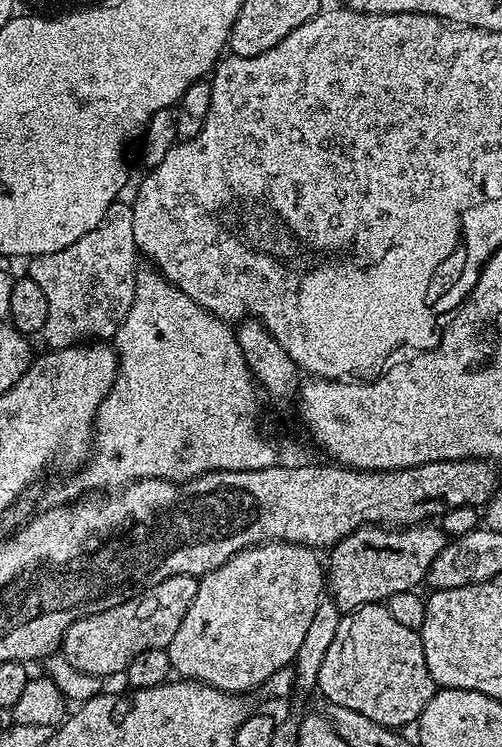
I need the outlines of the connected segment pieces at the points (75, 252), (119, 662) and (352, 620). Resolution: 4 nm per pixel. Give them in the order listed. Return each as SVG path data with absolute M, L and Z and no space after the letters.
M119 200L107 208L102 222L89 234L62 251L29 259L26 274L38 282L46 295L47 316L40 338L49 351L73 348L88 339L106 340L115 335L133 304L138 271L136 256L132 206Z
M171 576L110 610L80 617L64 635L62 653L69 666L77 668L84 676L123 674L134 654L167 648L174 634L178 634L178 626L182 618L186 618L186 610L190 610L199 585L199 579L194 576Z
M383 603L367 604L341 615L338 630L322 670L318 670L318 692L329 704L347 706L366 714L370 722L378 722L393 730L415 725L426 702L438 690L426 666L426 654L417 629L401 624L390 615Z

